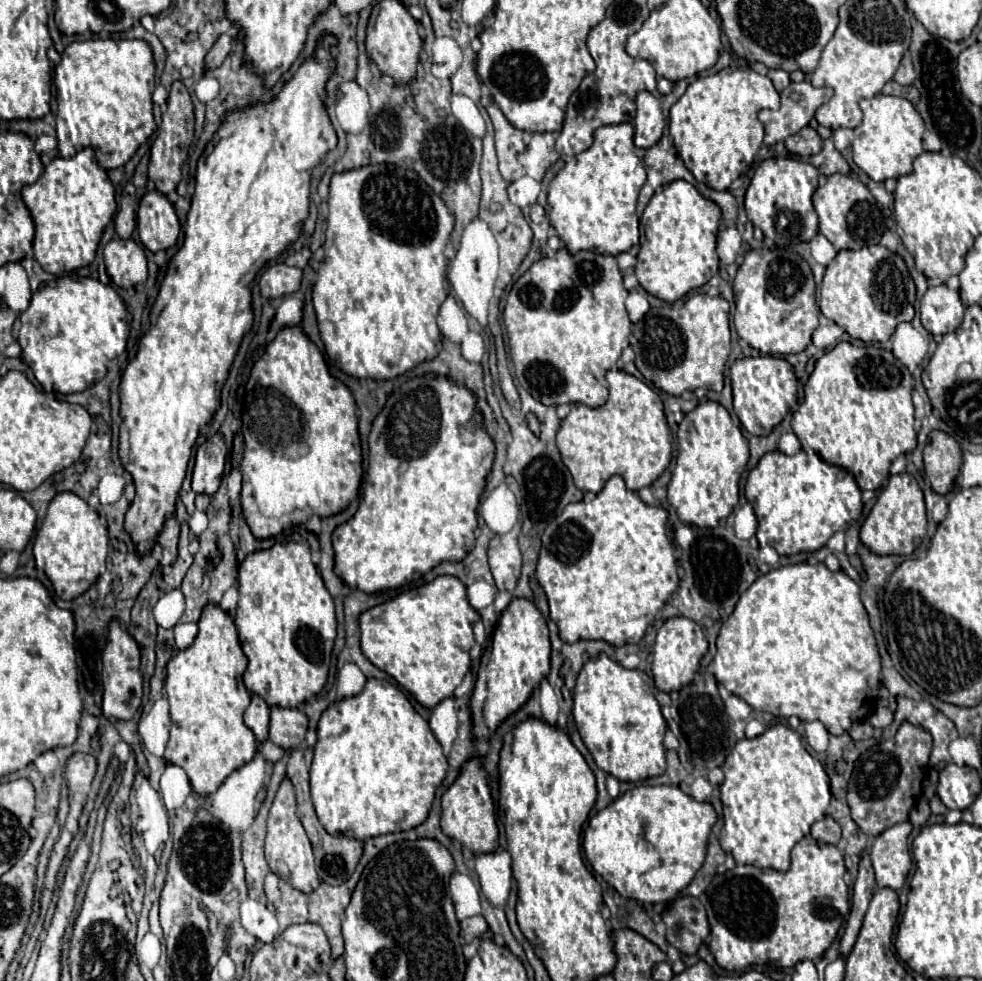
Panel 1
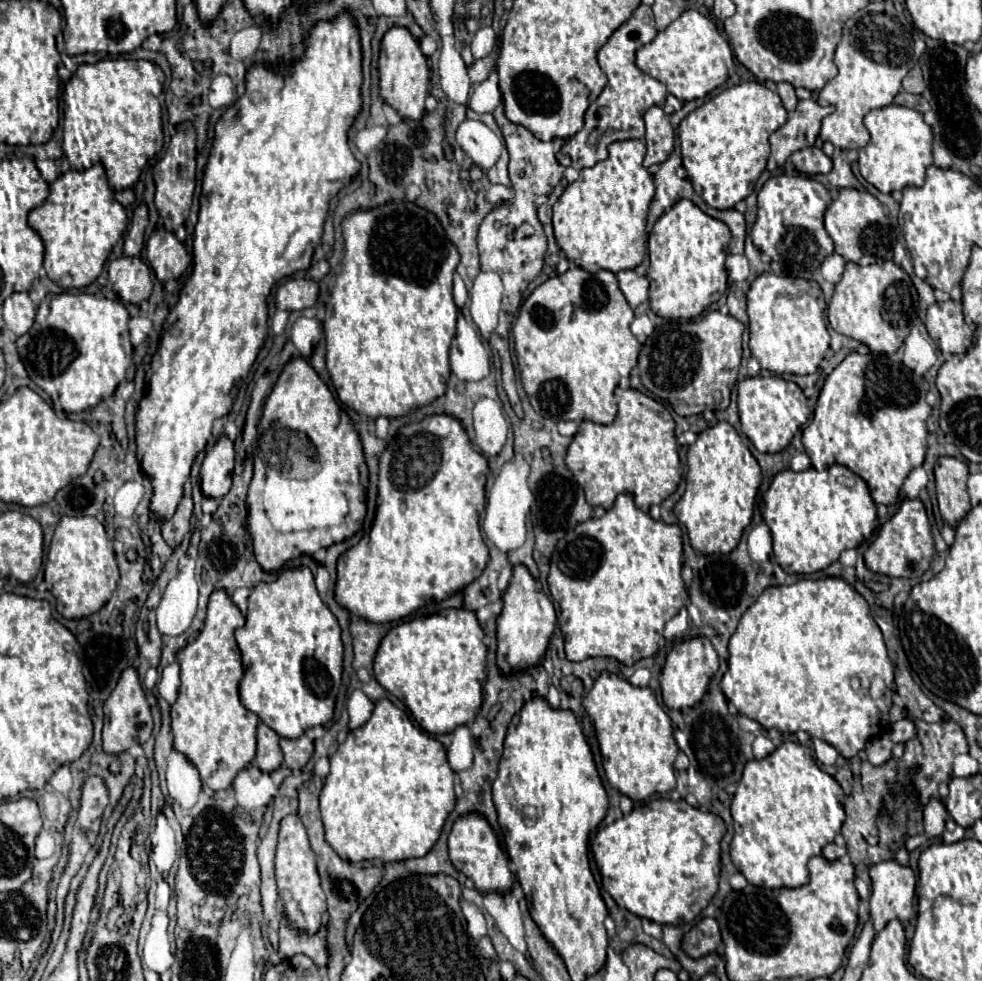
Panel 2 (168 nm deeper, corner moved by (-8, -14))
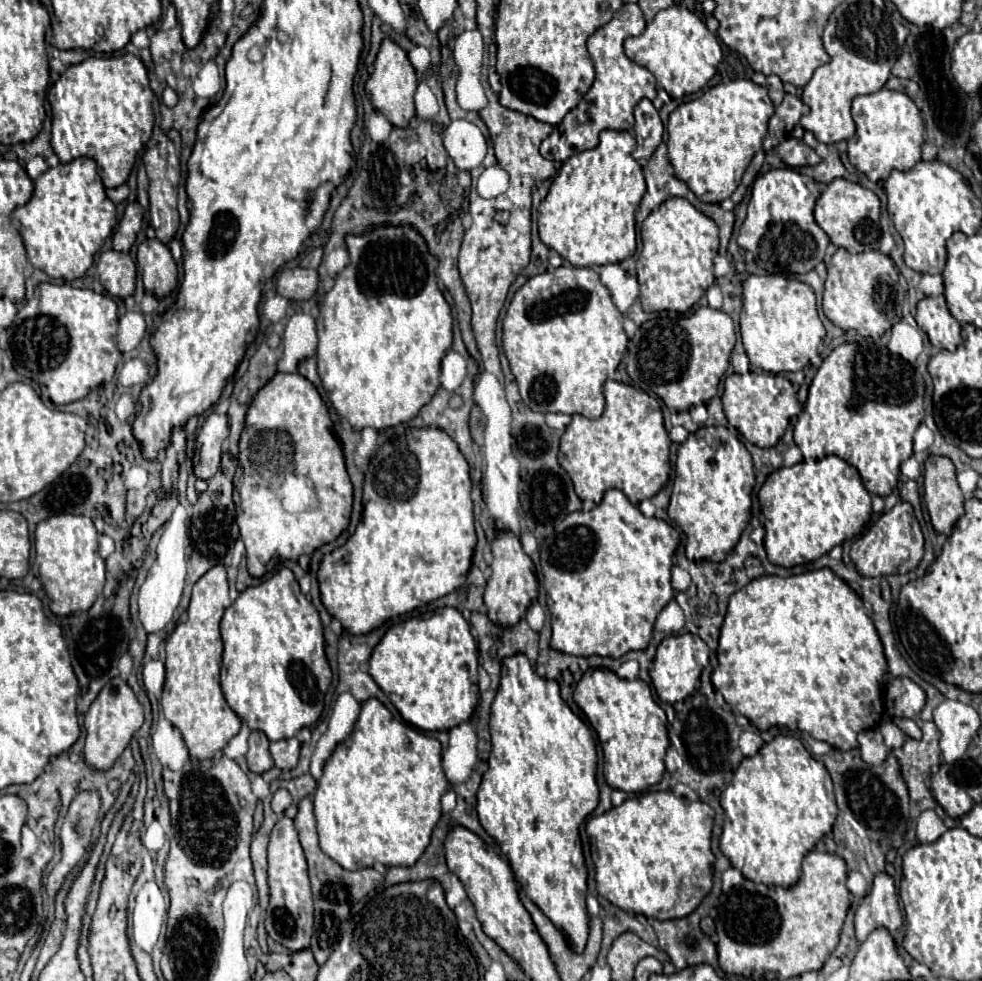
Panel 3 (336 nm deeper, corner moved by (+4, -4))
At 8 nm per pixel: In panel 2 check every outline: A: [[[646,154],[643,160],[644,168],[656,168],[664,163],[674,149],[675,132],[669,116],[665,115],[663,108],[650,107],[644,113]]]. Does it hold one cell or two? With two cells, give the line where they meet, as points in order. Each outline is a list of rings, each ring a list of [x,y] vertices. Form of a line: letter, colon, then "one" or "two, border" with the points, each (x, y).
A: one

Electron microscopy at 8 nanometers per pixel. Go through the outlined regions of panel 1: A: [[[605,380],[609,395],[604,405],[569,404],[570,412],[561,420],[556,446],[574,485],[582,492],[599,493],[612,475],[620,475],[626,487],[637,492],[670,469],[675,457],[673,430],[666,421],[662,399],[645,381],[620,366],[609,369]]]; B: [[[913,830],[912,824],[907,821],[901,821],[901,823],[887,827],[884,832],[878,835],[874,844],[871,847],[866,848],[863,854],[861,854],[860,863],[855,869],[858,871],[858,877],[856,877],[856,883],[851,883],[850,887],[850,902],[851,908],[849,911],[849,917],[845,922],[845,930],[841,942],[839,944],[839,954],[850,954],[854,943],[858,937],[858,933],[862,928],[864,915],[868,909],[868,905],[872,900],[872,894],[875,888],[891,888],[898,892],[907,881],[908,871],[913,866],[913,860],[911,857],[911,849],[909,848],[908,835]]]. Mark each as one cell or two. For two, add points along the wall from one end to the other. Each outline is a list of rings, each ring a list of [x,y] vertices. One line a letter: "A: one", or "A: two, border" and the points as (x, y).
A: one
B: two, border (870, 848), (869, 856), (877, 887)

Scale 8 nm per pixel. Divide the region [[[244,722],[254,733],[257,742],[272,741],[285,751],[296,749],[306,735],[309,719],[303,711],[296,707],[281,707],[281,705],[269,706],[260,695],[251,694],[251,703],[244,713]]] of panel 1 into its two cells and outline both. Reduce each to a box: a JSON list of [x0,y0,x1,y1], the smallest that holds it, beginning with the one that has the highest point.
[[244,694,271,742],[268,706,309,751]]

